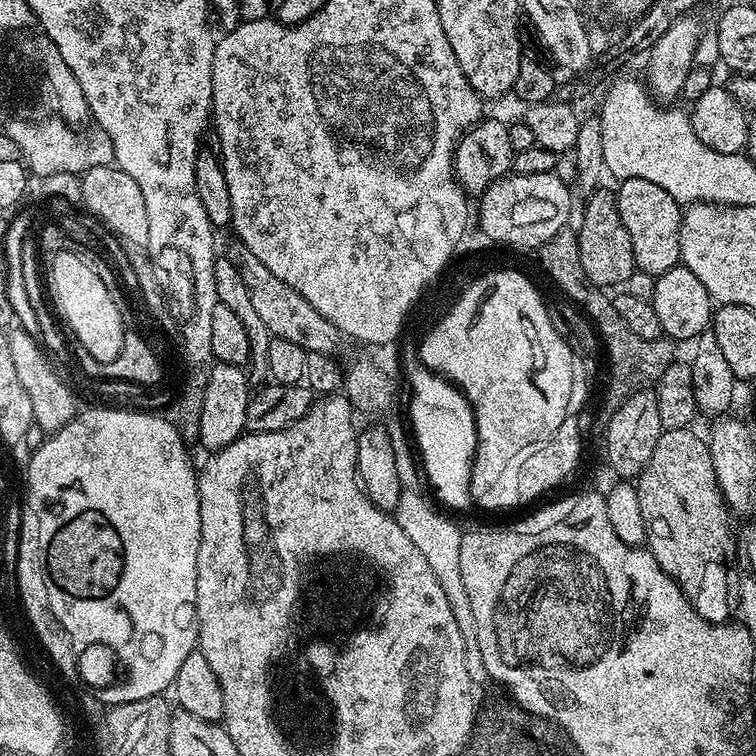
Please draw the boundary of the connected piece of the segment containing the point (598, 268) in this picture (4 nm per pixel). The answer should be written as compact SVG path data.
M600 186L591 193L580 216L580 228L576 232L578 250L582 254L582 270L592 284L605 290L616 290L627 285L630 274L638 271L634 258L634 246L630 246L630 234L622 226L622 214L618 214L615 191Z

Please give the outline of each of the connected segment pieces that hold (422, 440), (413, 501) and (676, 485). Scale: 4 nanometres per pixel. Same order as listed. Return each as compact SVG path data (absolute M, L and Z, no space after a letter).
M419 358L406 361L404 372L408 375L406 384L412 388L412 405L408 408L412 415L412 432L424 459L424 472L436 491L435 499L448 510L469 507L472 504L472 460L476 457L476 420L472 417L472 405L455 384L431 372Z
M406 490L398 498L394 515L398 526L406 530L410 542L418 546L418 551L425 556L430 570L434 570L434 578L438 578L438 586L442 586L442 594L446 594L446 602L450 602L454 622L458 622L458 630L462 634L466 650L466 671L470 673L470 678L474 678L476 684L484 686L487 685L486 682L489 683L490 677L482 662L482 650L478 650L476 645L478 626L474 626L474 610L470 610L470 594L466 594L466 586L462 583L462 528L448 517L451 515L447 511L441 510L431 499L429 500L420 492Z
M691 427L687 428L665 428L664 432L658 438L658 446L654 446L654 454L650 454L650 462L646 462L646 466L640 471L639 476L635 477L634 483L636 493L638 494L638 503L642 506L642 522L646 522L647 547L650 549L652 557L658 562L660 569L666 573L673 582L682 590L682 594L690 602L690 606L702 618L706 618L712 624L723 624L729 619L728 616L734 612L734 572L733 564L736 559L736 541L734 539L734 528L728 525L728 516L730 510L724 502L724 496L720 493L718 480L714 474L714 458L708 449L707 439L703 435L695 436Z

